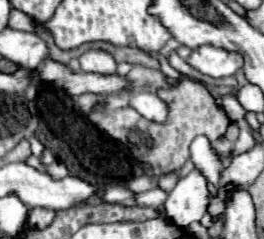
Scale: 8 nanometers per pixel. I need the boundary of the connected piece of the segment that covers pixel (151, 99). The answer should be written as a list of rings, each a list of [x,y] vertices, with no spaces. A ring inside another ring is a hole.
[[[132,92],[128,102],[134,110],[138,110],[148,120],[154,120],[154,122],[166,120],[166,104],[152,92]]]

